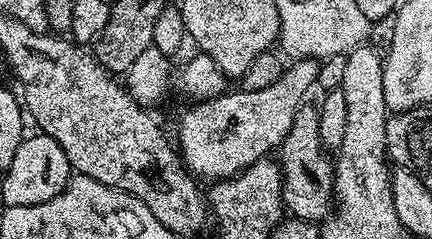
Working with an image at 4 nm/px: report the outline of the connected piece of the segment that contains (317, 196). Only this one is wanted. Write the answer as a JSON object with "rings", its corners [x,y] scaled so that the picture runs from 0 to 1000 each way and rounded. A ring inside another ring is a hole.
{"rings":[[[694,435],[688,481],[678,481],[678,531],[641,628],[646,711],[655,720],[655,870],[688,916],[745,933],[771,874],[775,699],[769,644],[743,598],[738,460],[711,435]]]}

